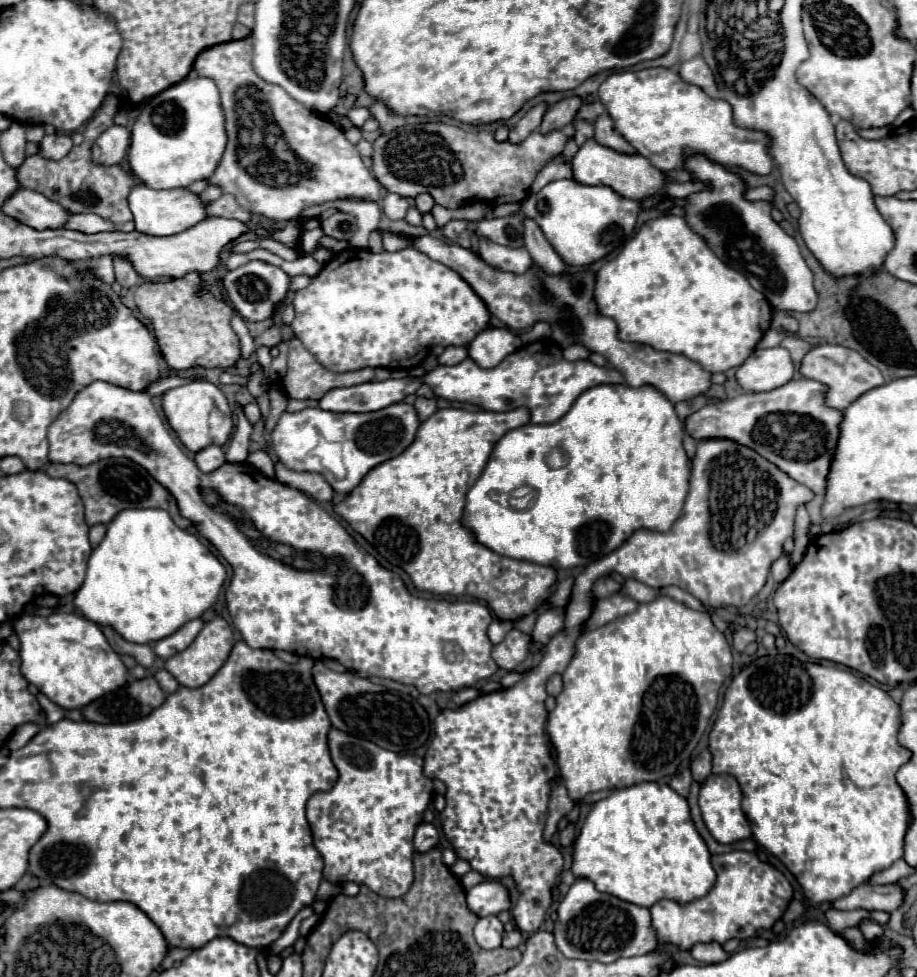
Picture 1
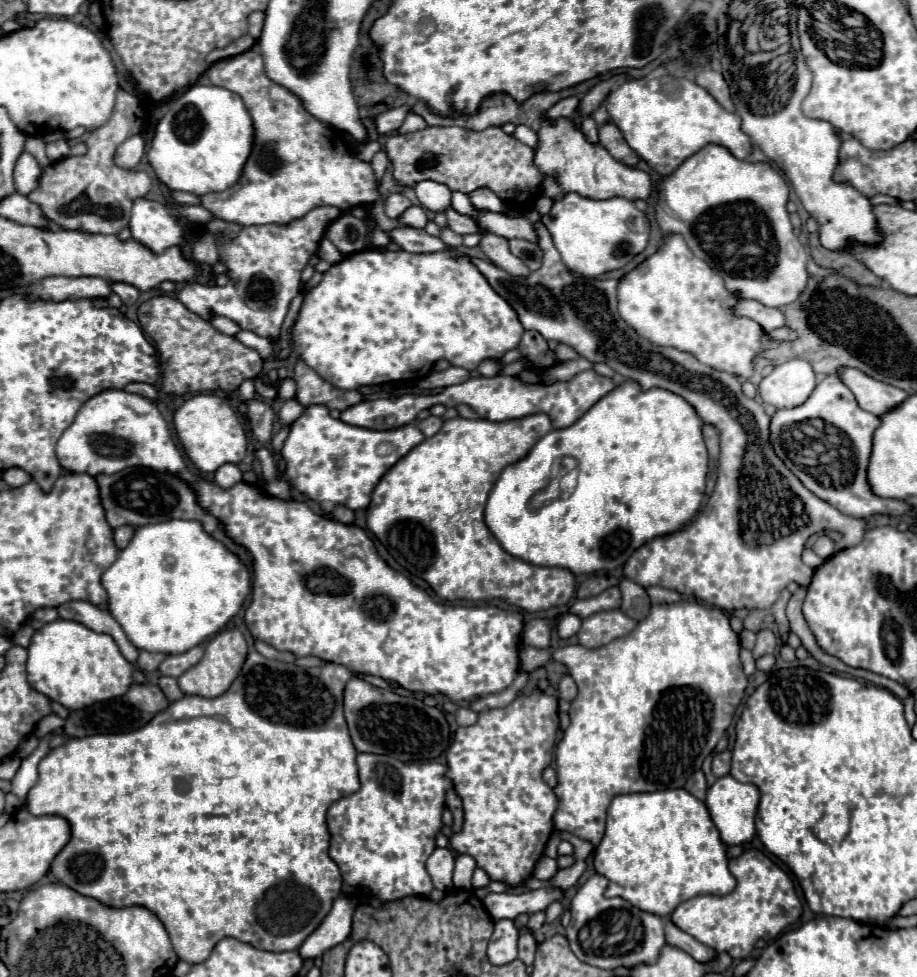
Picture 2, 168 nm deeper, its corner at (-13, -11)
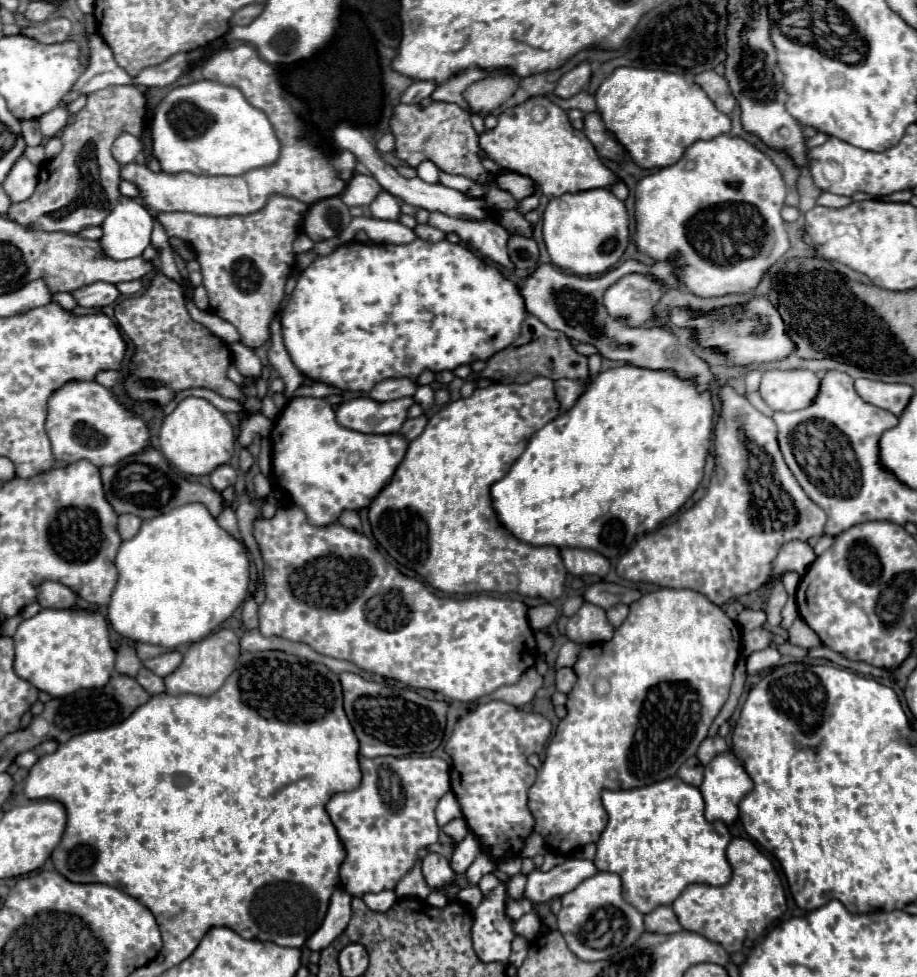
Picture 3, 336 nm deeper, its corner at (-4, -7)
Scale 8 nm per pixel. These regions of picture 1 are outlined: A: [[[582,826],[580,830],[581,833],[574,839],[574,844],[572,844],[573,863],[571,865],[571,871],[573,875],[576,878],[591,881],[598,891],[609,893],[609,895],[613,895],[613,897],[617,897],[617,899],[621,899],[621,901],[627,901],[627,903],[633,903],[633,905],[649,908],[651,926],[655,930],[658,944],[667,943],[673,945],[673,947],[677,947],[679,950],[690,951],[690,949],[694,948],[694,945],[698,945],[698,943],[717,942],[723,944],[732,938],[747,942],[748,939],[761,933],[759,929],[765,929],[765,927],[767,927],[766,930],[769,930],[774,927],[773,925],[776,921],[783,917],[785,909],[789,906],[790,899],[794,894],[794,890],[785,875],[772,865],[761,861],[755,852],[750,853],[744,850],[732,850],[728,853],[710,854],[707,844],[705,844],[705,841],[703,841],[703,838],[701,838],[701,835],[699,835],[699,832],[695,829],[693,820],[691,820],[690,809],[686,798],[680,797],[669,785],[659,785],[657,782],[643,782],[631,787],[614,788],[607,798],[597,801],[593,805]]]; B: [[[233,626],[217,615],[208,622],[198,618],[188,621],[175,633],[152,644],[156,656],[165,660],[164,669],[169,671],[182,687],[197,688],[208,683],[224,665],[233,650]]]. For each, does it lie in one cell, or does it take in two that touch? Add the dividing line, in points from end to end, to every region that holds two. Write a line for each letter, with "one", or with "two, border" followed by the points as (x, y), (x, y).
A: two, border (712, 854), (710, 863), (715, 880), (705, 894), (682, 905), (663, 898), (649, 908)
B: two, border (204, 623), (188, 645), (165, 660)

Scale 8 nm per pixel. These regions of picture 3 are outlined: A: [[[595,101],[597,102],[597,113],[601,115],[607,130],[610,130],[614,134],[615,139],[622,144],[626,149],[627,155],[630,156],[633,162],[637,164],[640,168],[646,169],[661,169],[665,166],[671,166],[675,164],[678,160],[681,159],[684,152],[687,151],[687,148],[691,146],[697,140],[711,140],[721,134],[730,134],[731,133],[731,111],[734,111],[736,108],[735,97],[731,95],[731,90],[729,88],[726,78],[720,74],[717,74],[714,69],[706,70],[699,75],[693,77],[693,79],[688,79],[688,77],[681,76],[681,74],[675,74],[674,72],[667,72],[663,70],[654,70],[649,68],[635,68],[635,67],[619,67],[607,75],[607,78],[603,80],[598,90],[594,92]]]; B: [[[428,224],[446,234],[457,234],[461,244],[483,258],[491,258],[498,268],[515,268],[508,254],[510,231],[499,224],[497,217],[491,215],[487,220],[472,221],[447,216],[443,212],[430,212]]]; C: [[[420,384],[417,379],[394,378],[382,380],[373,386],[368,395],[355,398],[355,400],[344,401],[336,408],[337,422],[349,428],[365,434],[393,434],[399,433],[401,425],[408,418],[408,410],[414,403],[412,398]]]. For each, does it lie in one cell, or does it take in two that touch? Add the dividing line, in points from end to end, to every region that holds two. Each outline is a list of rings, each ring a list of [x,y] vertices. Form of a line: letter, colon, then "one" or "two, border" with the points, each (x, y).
A: two, border (693, 79), (712, 102), (728, 115)
B: one
C: two, border (367, 395), (378, 401), (395, 399), (405, 395), (411, 396)

